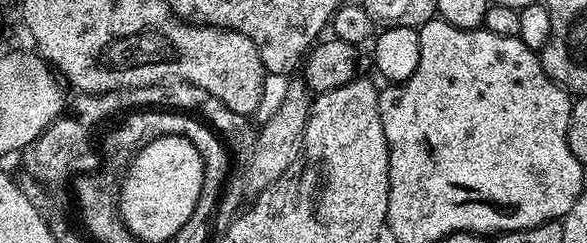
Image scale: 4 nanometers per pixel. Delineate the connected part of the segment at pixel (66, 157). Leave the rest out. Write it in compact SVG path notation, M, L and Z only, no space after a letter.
M128 91L104 92L102 94L85 94L73 104L73 109L66 111L49 124L35 143L24 149L24 171L34 176L41 184L57 190L60 184L76 181L78 176L93 174L97 169L97 144L93 141L93 131L104 122L108 116L116 112L125 114L130 111Z

